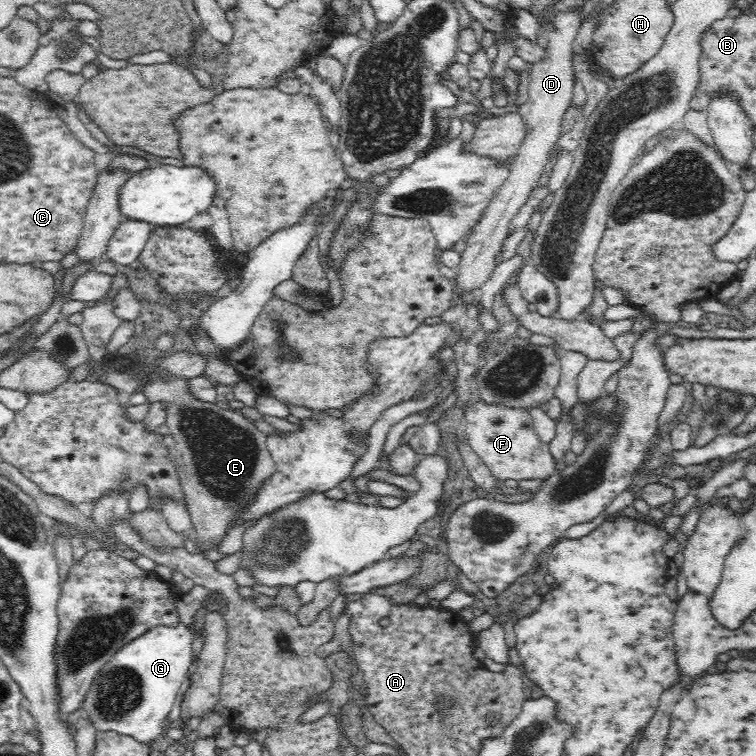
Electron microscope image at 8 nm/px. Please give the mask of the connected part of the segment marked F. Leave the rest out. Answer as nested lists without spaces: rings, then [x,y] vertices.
[[[475,403],[470,408],[466,407],[461,432],[465,435],[466,444],[501,483],[508,479],[517,482],[538,479],[544,484],[551,475],[560,472],[549,444],[543,442],[534,431],[533,418],[528,409]]]

